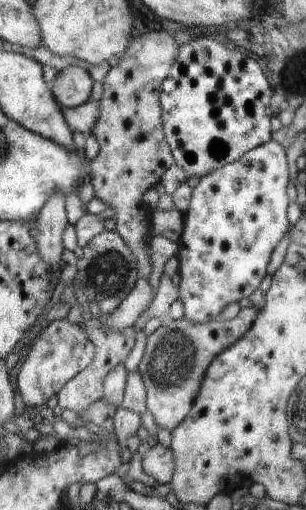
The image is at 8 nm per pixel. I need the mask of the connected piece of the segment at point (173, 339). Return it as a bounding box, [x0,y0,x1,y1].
[138,306,259,433]

